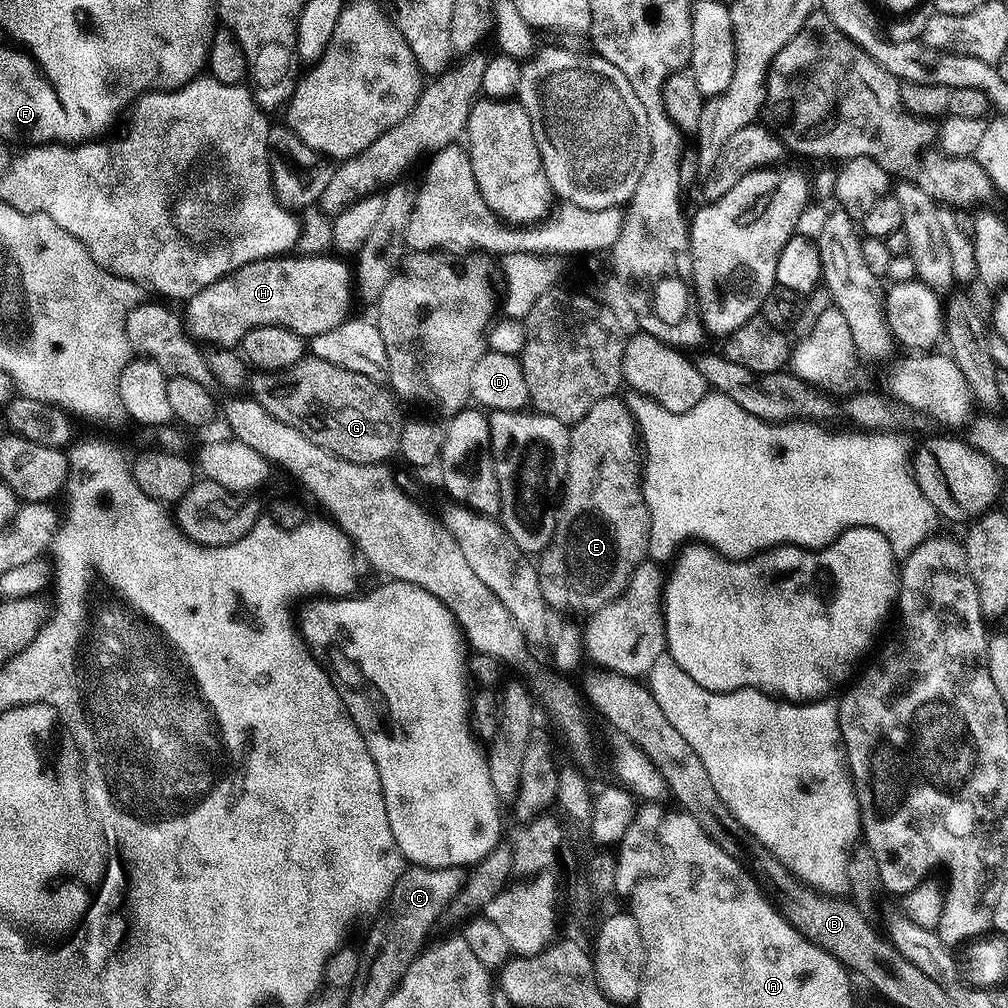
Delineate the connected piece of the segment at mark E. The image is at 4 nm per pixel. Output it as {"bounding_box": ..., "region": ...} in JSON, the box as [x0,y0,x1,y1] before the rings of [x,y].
{"bounding_box":[535,397,650,613],"region":[[[612,397],[594,405],[568,433],[568,475],[558,500],[552,540],[539,553],[535,565],[542,598],[553,613],[602,610],[624,593],[634,570],[648,555],[650,514],[644,501],[642,468],[638,463],[636,423],[623,399]]]}

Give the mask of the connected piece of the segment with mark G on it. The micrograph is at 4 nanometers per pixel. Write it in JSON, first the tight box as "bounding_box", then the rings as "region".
{"bounding_box":[246,358,402,466],"region":[[[305,358],[285,372],[253,371],[246,388],[266,414],[274,414],[278,422],[294,426],[310,442],[344,460],[380,466],[383,460],[399,453],[402,415],[396,409],[397,401],[387,391],[384,393],[377,381],[330,366],[330,362]]]}

